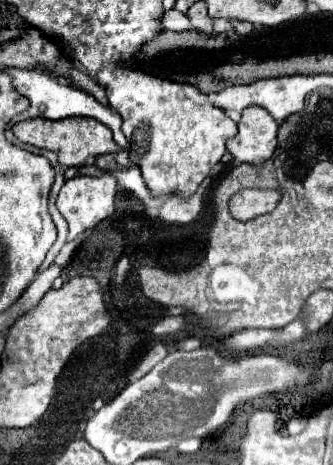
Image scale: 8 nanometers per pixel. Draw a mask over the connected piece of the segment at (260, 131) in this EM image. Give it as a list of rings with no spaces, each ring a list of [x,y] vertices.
[[[259,106],[245,108],[237,134],[227,140],[227,150],[233,154],[235,162],[263,164],[273,156],[275,148],[277,122],[273,116]]]

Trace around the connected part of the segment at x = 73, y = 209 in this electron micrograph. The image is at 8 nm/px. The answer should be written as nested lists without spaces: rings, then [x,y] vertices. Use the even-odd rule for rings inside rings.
[[[111,172],[103,174],[101,178],[89,178],[89,176],[77,176],[71,178],[63,184],[59,198],[57,198],[57,208],[61,212],[61,216],[67,220],[69,224],[69,240],[73,240],[77,234],[95,228],[101,220],[105,220],[107,216],[113,214],[115,210],[115,176]]]

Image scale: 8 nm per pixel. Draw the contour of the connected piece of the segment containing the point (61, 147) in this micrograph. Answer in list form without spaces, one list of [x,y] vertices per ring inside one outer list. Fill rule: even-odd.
[[[33,118],[25,120],[13,126],[13,134],[25,142],[33,144],[37,148],[53,150],[57,154],[57,162],[65,168],[69,166],[85,166],[93,162],[99,154],[109,154],[109,152],[119,152],[121,148],[113,140],[111,130],[101,124],[95,118],[63,118],[63,120],[47,120],[47,118]]]

